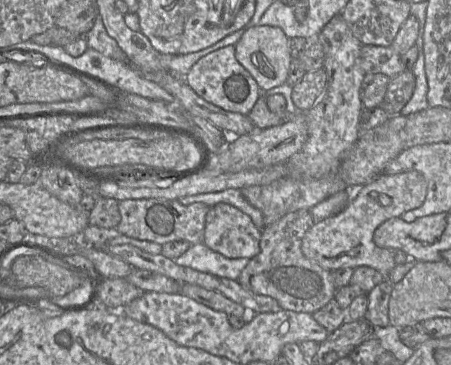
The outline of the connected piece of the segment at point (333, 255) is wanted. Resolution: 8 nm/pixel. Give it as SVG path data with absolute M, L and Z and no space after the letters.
M417 171L380 173L358 188L341 212L314 223L307 230L302 239L302 252L305 257L330 272L341 268L368 266L387 278L396 263L390 249L380 248L374 243L374 231L386 220L400 217L403 213L420 207L426 195L427 182Z

